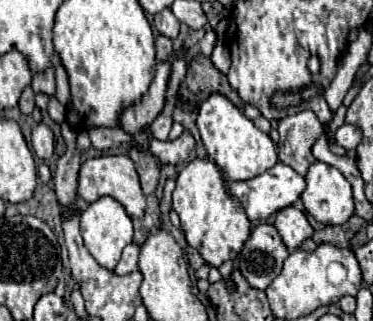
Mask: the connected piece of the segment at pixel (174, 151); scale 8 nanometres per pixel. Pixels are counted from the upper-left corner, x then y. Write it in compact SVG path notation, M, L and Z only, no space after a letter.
M183 130L183 134L177 140L171 140L167 144L157 144L157 140L151 142L153 154L161 160L161 164L183 164L189 158L189 152L195 148L195 138L189 130Z

